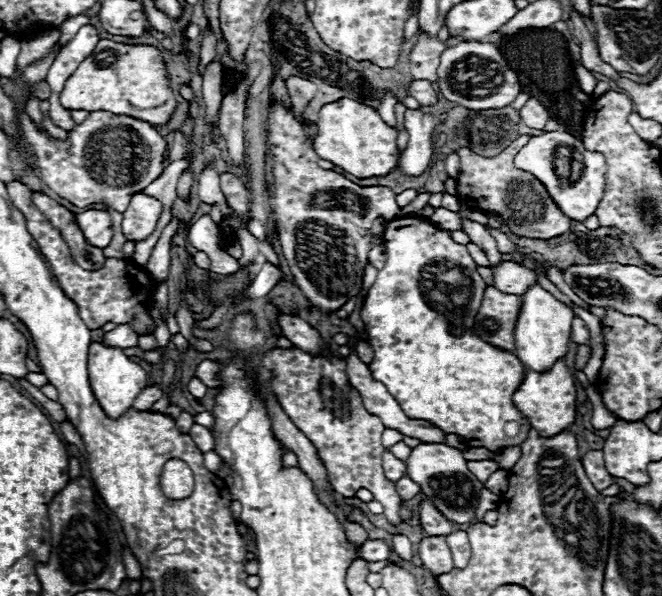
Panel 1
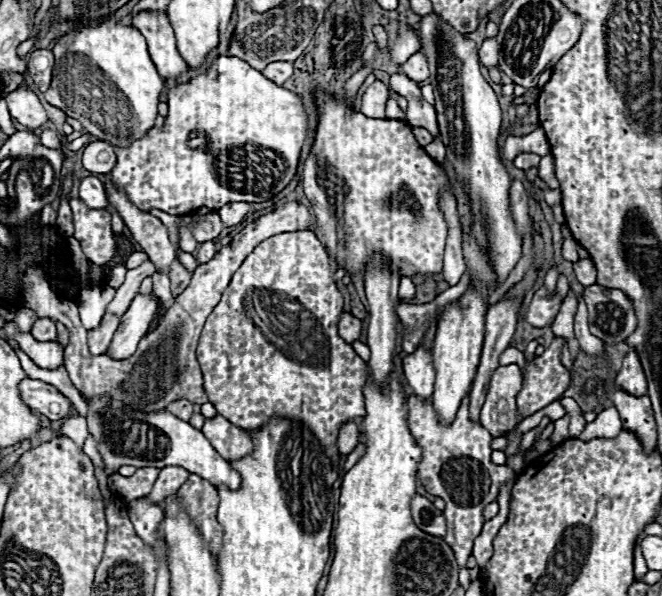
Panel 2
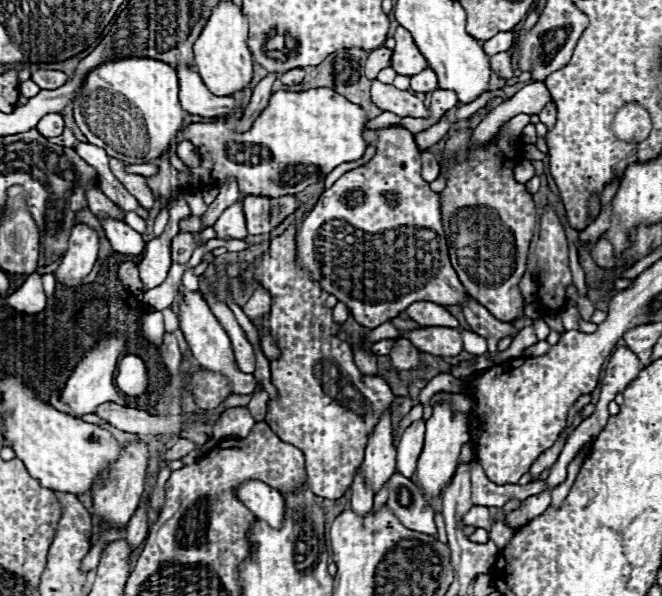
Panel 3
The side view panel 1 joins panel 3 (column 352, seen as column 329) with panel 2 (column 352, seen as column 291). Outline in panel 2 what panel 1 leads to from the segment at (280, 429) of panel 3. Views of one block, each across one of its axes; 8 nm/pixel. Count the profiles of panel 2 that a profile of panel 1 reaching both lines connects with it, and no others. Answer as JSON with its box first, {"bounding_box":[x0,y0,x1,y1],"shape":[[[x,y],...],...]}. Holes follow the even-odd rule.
{"bounding_box":[198,230,366,466],"shape":[[[300,230],[300,232],[282,232],[276,234],[264,242],[260,242],[254,252],[242,262],[242,266],[238,268],[238,272],[232,276],[228,288],[222,294],[222,300],[216,304],[216,308],[212,310],[212,314],[208,316],[200,342],[198,342],[198,362],[202,366],[202,374],[204,374],[204,390],[208,394],[208,400],[214,404],[216,412],[220,416],[224,416],[226,420],[230,420],[232,424],[236,424],[238,428],[244,430],[258,430],[266,420],[270,420],[272,416],[288,416],[288,418],[296,418],[302,424],[308,424],[308,428],[312,428],[312,432],[316,432],[316,438],[320,440],[320,444],[324,444],[324,450],[328,452],[332,466],[338,464],[338,448],[336,448],[336,436],[340,430],[340,424],[344,424],[344,420],[360,420],[364,416],[364,394],[362,394],[362,386],[366,384],[366,362],[354,352],[354,348],[344,342],[338,336],[338,320],[340,320],[340,312],[342,312],[342,304],[344,298],[340,294],[340,290],[336,288],[334,280],[332,280],[334,272],[330,268],[330,258],[324,250],[324,246],[316,240],[316,234],[312,230]]]}

